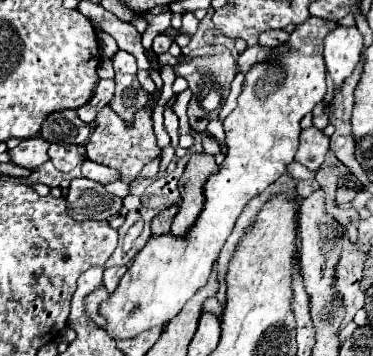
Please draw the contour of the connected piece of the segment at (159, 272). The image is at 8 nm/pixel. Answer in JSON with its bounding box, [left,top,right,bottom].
[98,16,338,340]

